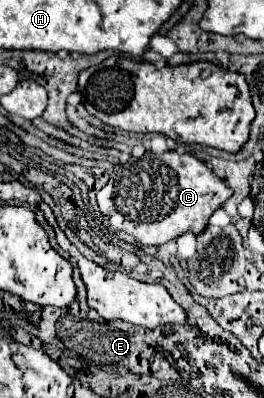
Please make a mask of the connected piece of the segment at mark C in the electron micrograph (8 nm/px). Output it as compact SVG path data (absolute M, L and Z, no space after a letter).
M146 151L144 157L130 159L126 165L114 167L110 181L98 191L98 207L102 215L108 217L110 227L130 233L142 245L160 245L180 237L186 231L192 231L196 235L202 233L202 229L206 229L208 225L210 215L224 205L230 193L232 193L230 187L214 171L210 171L204 161L196 159L194 155L190 153L178 155L176 151L166 151L156 155L152 151Z

